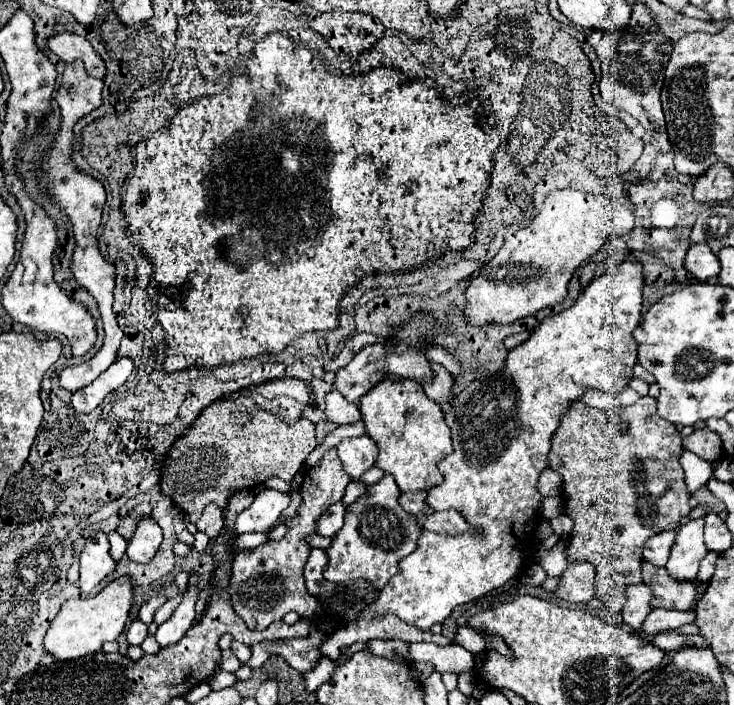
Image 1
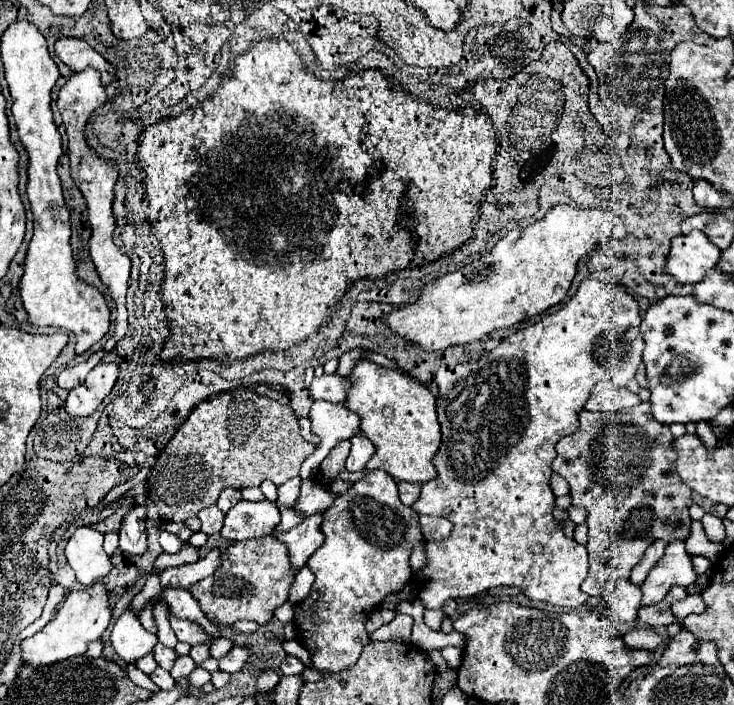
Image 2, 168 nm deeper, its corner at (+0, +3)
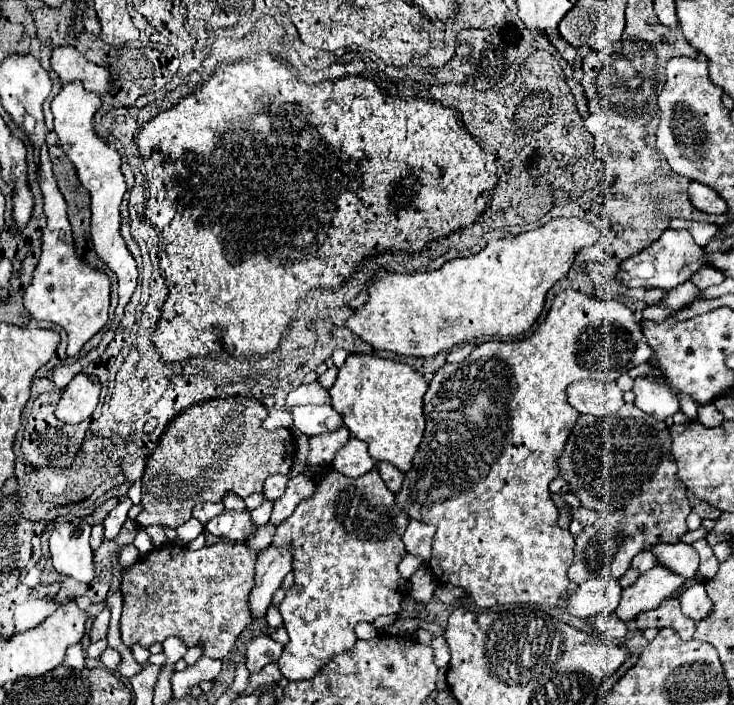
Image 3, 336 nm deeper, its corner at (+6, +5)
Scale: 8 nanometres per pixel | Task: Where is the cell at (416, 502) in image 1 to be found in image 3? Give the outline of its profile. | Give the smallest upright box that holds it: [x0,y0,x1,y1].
[378,463,402,493]

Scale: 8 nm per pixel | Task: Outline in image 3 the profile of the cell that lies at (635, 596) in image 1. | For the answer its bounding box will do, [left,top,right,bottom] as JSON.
[566,577,622,617]

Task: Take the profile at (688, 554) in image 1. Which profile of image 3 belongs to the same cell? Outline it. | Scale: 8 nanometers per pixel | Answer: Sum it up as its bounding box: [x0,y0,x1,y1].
[616,565,684,621]

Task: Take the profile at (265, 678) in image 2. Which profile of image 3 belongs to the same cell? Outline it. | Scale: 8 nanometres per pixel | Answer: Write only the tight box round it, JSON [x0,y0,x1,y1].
[246,635,282,673]

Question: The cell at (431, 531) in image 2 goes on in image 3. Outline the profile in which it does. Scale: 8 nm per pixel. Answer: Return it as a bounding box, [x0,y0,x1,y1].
[402,519,434,559]

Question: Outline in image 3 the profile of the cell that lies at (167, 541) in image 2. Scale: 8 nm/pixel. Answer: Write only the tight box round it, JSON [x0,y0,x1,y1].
[144,525,168,549]

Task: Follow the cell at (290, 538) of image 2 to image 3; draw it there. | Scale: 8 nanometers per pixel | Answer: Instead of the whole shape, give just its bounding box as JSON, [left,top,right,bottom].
[250,545,292,617]

